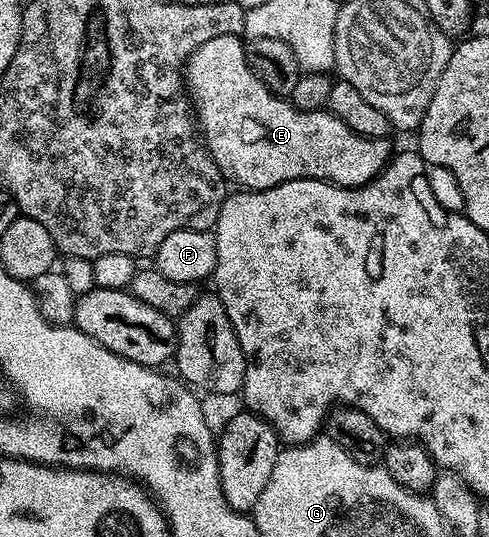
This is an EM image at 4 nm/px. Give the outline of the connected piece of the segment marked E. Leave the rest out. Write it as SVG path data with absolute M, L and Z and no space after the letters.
M234 34L230 36L214 36L214 40L206 40L206 44L202 44L202 48L195 50L188 58L186 63L186 89L194 107L198 133L204 146L208 149L208 155L212 157L214 164L224 173L225 179L229 183L237 182L235 184L237 187L246 190L274 188L278 184L298 180L299 178L319 178L321 182L334 182L337 186L365 186L368 181L383 171L394 154L394 149L392 150L391 141L388 138L367 138L350 128L346 128L346 124L342 124L342 120L335 118L327 109L299 110L297 106L292 105L287 97L277 96L274 92L270 92L270 88L266 88L266 84L262 84L260 77L248 67L248 61L244 55L244 42Z

